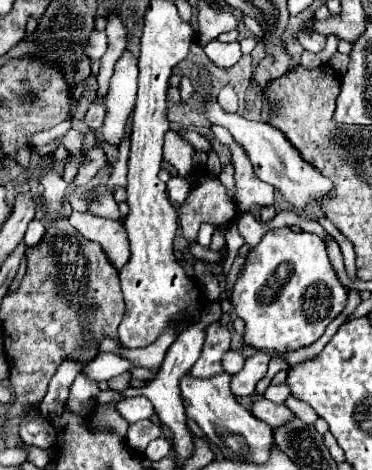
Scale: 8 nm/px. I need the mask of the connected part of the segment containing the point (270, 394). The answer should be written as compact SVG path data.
M280 384L280 386L268 386L266 392L264 392L264 398L274 402L274 404L284 402L288 396L290 396L290 392L288 392L288 388L284 384Z

